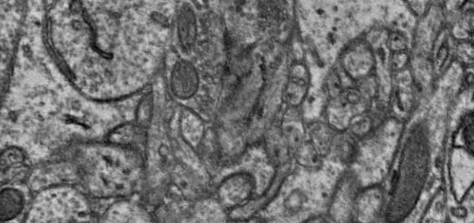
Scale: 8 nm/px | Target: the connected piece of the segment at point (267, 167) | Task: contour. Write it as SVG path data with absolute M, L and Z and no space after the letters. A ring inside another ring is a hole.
M255 143L246 148L236 160L224 162L219 172L213 176L213 189L233 174L244 173L253 180L252 197L261 197L270 187L276 166L270 160L264 144Z

